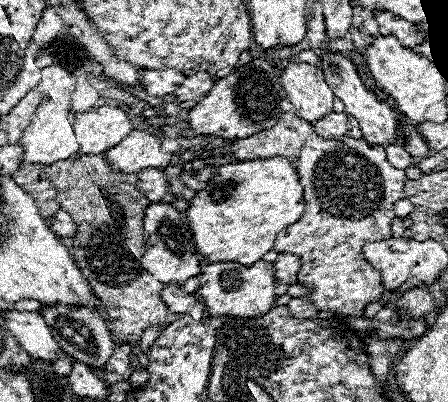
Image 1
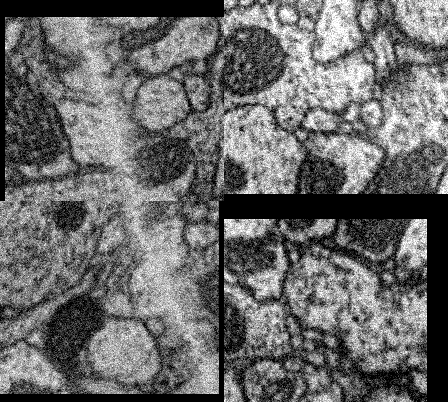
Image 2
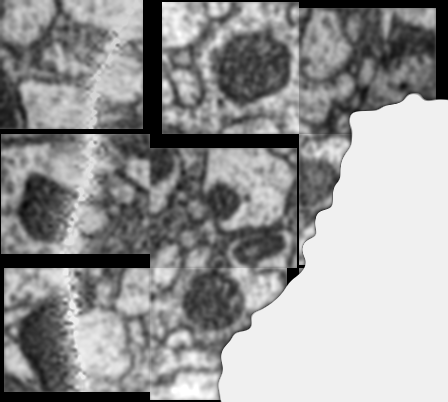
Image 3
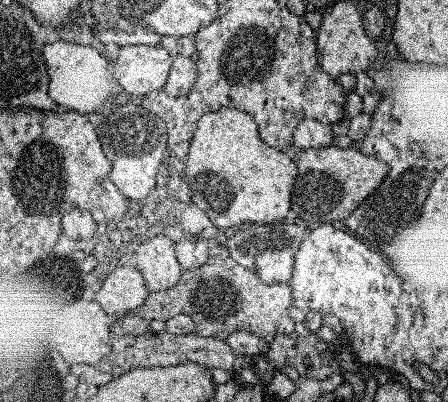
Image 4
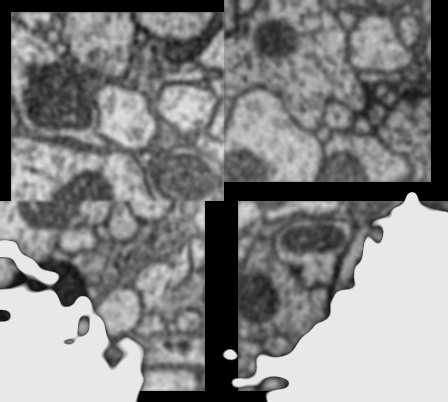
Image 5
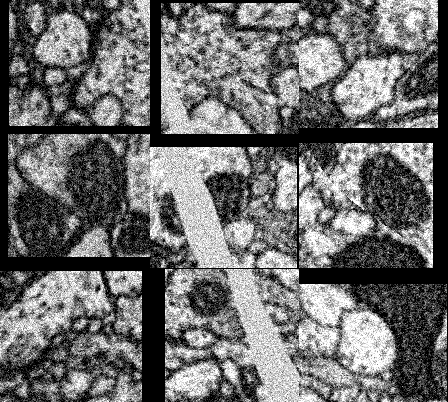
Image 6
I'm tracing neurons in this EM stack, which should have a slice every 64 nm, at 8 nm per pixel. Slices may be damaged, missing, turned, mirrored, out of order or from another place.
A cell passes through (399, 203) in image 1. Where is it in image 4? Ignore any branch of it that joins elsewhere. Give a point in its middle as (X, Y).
(296, 5)

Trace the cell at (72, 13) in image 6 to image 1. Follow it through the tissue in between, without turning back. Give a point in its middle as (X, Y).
(397, 258)

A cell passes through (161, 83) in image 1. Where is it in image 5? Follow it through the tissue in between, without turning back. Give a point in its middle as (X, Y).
(71, 242)

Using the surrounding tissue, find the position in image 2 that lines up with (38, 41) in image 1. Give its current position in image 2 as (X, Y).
(54, 356)

